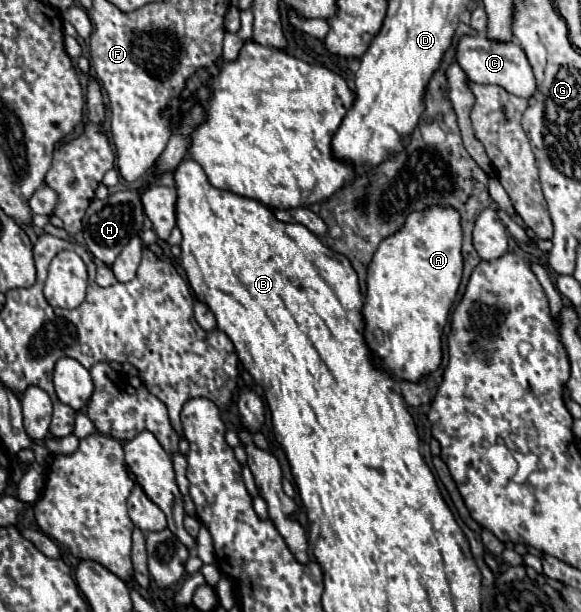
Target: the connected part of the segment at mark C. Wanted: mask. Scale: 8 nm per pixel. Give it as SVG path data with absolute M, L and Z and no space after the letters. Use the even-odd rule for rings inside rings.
M462 36L456 46L456 62L472 82L496 84L506 92L522 98L530 98L536 90L536 78L524 50L516 42L498 42L488 36Z

